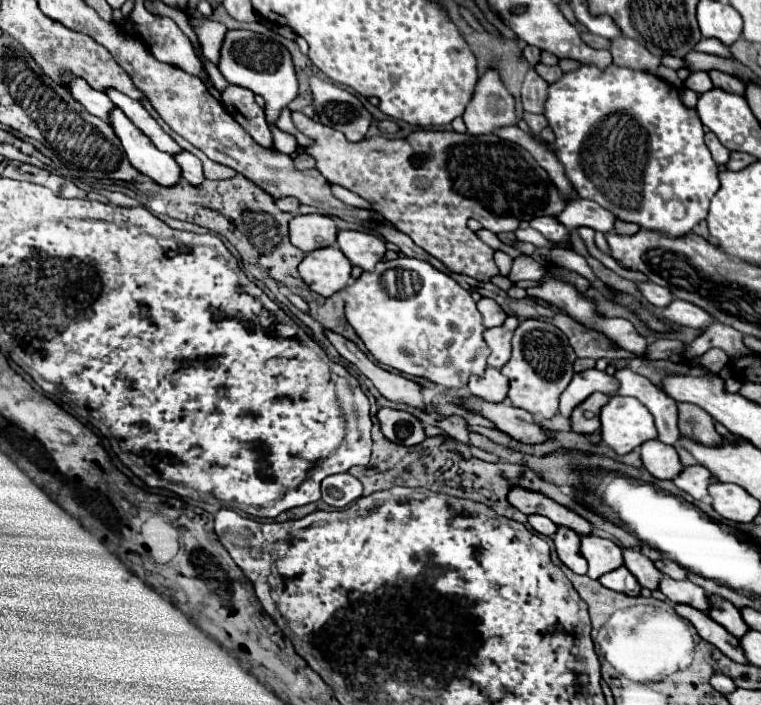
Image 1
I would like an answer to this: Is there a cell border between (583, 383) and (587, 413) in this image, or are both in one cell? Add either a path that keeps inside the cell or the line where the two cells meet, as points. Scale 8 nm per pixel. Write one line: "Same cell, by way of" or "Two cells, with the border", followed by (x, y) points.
Two cells, with the border (570, 420), (573, 411), (581, 403), (584, 403), (586, 400), (588, 400), (588, 398), (593, 393), (601, 392), (611, 395)

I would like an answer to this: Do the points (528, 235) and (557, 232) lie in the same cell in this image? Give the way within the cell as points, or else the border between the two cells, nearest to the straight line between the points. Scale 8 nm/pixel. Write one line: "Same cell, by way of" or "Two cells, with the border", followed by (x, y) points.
Two cells, with the border (529, 226), (539, 231), (539, 233), (541, 233), (541, 235), (543, 235), (545, 239), (548, 239), (549, 241), (555, 243)

